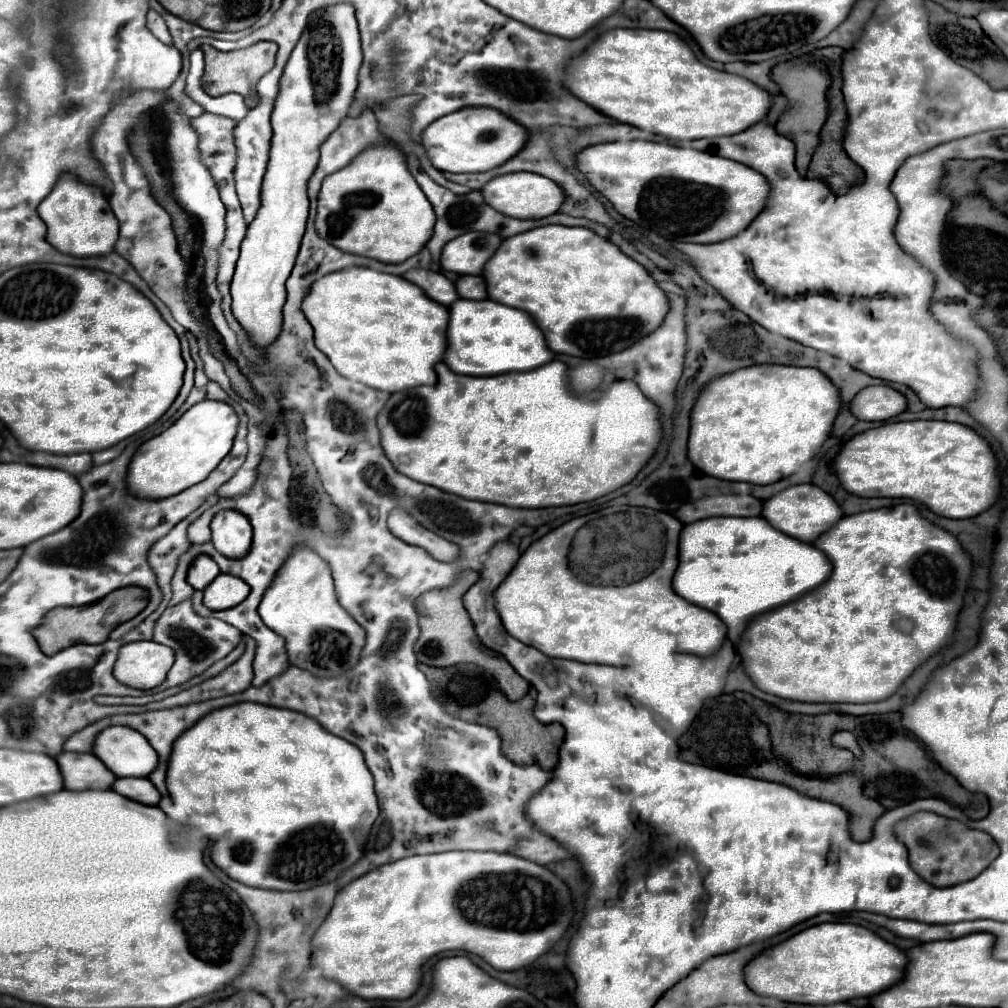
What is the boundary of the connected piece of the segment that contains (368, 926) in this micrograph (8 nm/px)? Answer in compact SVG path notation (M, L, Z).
M456 850L456 852L440 852L440 854L430 854L430 856L408 856L392 864L384 864L380 868L370 870L362 878L350 882L346 888L342 888L336 894L334 906L324 920L324 924L316 930L312 938L312 964L320 970L320 974L328 980L336 980L342 988L346 988L350 994L366 998L366 1000L376 1000L376 998L386 998L386 1000L404 1000L410 998L418 986L420 986L420 970L426 960L432 956L446 952L446 950L466 950L472 954L482 956L490 966L496 970L520 970L530 964L534 964L540 956L544 956L552 946L566 934L572 918L574 918L574 900L570 894L570 888L556 876L552 874L546 866L534 864L532 860L514 856L514 854L502 854L502 852L470 852L470 850Z

